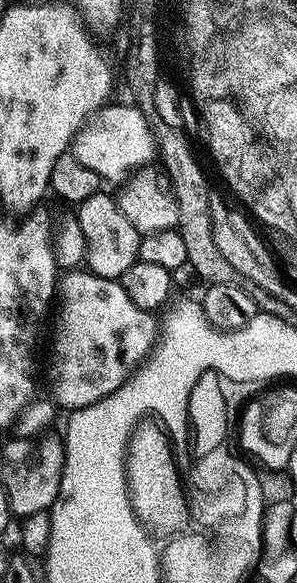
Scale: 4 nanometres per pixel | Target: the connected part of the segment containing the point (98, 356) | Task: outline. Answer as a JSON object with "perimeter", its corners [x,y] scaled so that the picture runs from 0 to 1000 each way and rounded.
{"perimeter":[[[232,463],[202,475],[185,535],[189,528],[158,662],[168,684],[205,703],[306,696],[401,669],[441,633],[502,607],[529,576],[519,544],[428,511],[404,484],[333,477],[296,463]]]}

